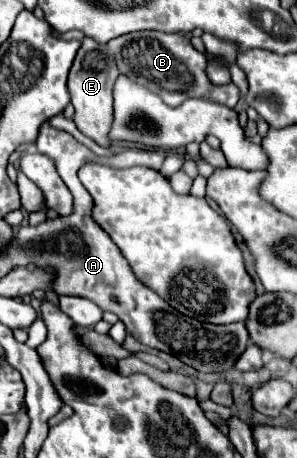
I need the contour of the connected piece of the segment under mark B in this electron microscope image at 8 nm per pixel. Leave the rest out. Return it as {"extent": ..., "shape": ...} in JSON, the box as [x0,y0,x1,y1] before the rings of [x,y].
{"extent":[107,32,239,108],"shape":[[[131,32],[123,34],[115,40],[107,42],[107,48],[111,50],[111,56],[117,60],[119,72],[133,78],[135,82],[147,86],[155,94],[161,96],[161,100],[169,106],[179,106],[187,98],[207,98],[213,102],[219,102],[227,108],[235,108],[239,100],[239,88],[231,82],[227,86],[213,86],[207,80],[205,74],[205,62],[207,58],[197,52],[189,38],[181,34],[163,34],[163,32]]]}

